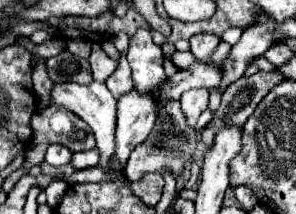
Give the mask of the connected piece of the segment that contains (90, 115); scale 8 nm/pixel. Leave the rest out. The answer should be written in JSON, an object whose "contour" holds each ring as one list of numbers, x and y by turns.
{"contour":[[92,81,88,85,60,83,60,85,54,85,54,89,52,89,52,105,66,107,68,111,72,111,80,119,84,119,92,127,94,137,96,137,96,147,98,147,98,153,100,153,98,167,102,171,106,171,106,173,114,171,114,173,124,177,122,169,116,169,112,165,112,155,114,155,114,147,116,147,116,139,114,139,114,129,116,129,116,99,108,91,108,87,104,83,96,83,96,81]]}

